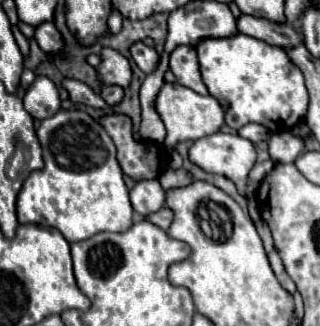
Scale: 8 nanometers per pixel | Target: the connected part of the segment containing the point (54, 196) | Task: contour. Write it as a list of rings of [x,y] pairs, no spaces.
[[[60,109],[40,123],[36,135],[42,145],[44,167],[32,171],[18,193],[18,223],[54,227],[68,243],[100,231],[126,231],[132,225],[132,205],[116,161],[116,147],[104,127],[80,109]]]

